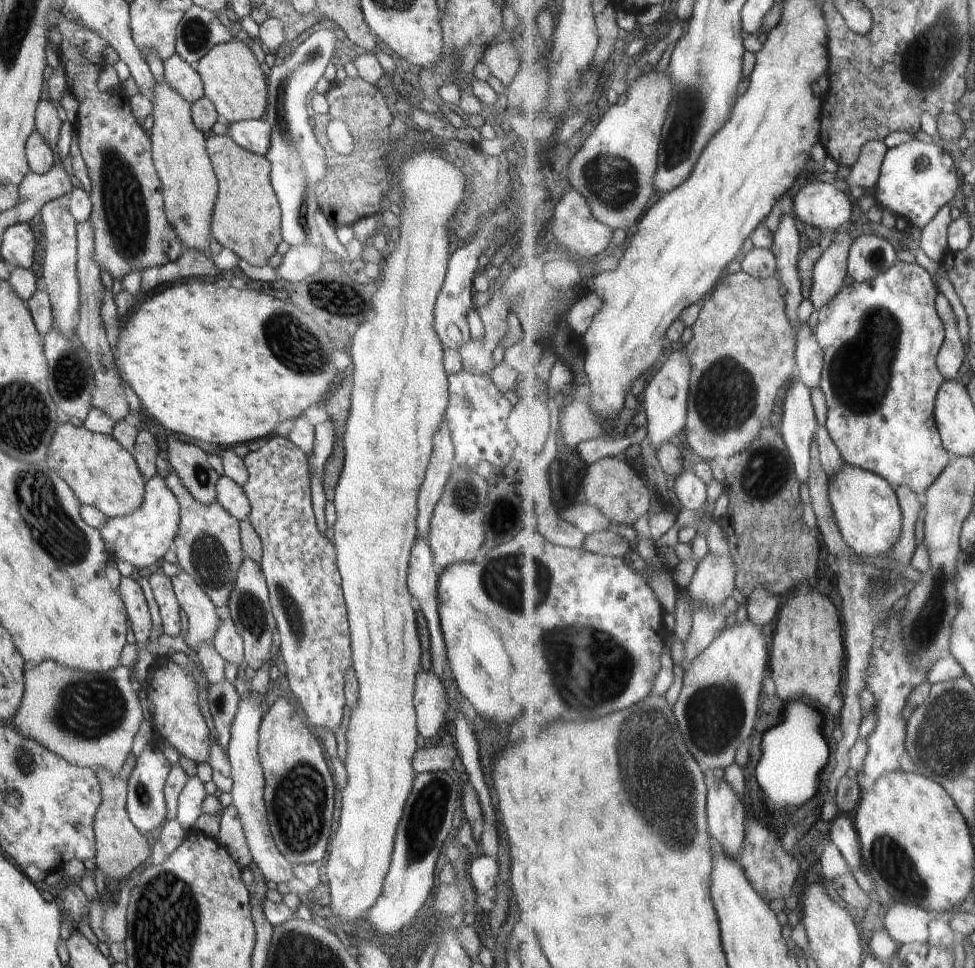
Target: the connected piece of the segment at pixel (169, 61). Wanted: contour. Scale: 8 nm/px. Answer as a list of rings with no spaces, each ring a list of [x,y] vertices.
[[[174,53],[163,62],[164,80],[190,104],[194,104],[204,96],[202,79],[190,64],[184,62],[178,54]]]

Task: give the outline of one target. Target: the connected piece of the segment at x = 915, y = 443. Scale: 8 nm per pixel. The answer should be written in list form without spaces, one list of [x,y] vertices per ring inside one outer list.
[[[900,261],[890,270],[878,274],[878,278],[874,278],[870,282],[849,281],[844,290],[822,310],[817,330],[818,342],[821,342],[826,357],[825,373],[822,376],[821,388],[826,393],[829,406],[827,426],[844,458],[848,463],[856,467],[866,468],[866,470],[881,474],[884,478],[889,479],[895,488],[897,486],[906,486],[906,488],[916,490],[923,497],[926,496],[929,489],[932,488],[933,484],[954,460],[954,456],[945,446],[937,421],[938,394],[941,393],[942,386],[945,385],[947,380],[938,364],[938,357],[947,339],[946,323],[941,317],[937,306],[937,298],[942,293],[941,289],[937,284],[936,278],[924,266],[918,263]]]

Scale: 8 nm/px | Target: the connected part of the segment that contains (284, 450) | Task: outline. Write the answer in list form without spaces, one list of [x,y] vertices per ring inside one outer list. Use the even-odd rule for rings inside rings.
[[[272,434],[267,438],[266,444],[255,452],[250,451],[243,458],[243,462],[248,472],[248,482],[244,484],[243,490],[249,500],[251,511],[249,516],[249,523],[256,531],[256,534],[260,537],[263,546],[263,554],[261,561],[261,569],[266,579],[266,584],[269,590],[269,600],[272,608],[272,614],[274,615],[275,623],[277,624],[277,632],[279,633],[279,655],[284,661],[284,668],[286,668],[282,682],[287,690],[290,690],[291,694],[295,698],[295,705],[302,708],[308,718],[308,722],[315,726],[317,730],[322,731],[324,728],[336,732],[336,729],[340,725],[340,720],[344,713],[345,702],[345,674],[350,667],[354,666],[351,653],[351,638],[349,629],[349,620],[346,618],[346,604],[344,604],[343,590],[341,587],[341,576],[337,567],[337,556],[335,552],[335,546],[330,542],[330,539],[326,534],[322,534],[318,530],[318,524],[316,524],[315,514],[313,511],[311,501],[311,488],[310,488],[310,469],[308,468],[307,456],[296,446],[292,444],[286,437],[279,436],[278,434]]]

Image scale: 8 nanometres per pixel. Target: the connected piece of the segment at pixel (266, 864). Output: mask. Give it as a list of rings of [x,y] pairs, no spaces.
[[[251,689],[249,691],[248,697],[239,698],[227,748],[233,779],[233,787],[230,791],[231,804],[238,810],[246,842],[258,869],[261,870],[266,880],[272,880],[276,884],[282,882],[288,884],[295,877],[292,870],[293,865],[280,854],[280,850],[276,848],[276,844],[272,840],[272,834],[268,828],[268,818],[266,818],[266,806],[264,806],[264,773],[258,752],[259,726],[265,713],[264,699],[256,698],[254,692]]]

